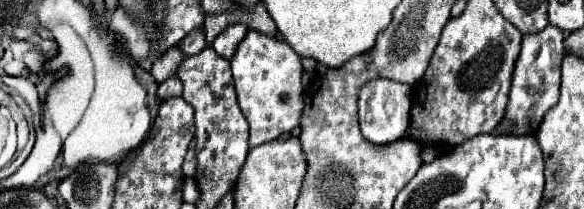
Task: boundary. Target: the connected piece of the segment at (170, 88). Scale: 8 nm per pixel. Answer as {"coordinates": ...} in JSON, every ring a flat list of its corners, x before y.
{"coordinates":[[173,76,173,78,167,78,165,82,159,84,159,92,157,94,159,94,161,100,169,100,169,98,181,96,181,90,183,90,183,84,179,82,177,76]]}

